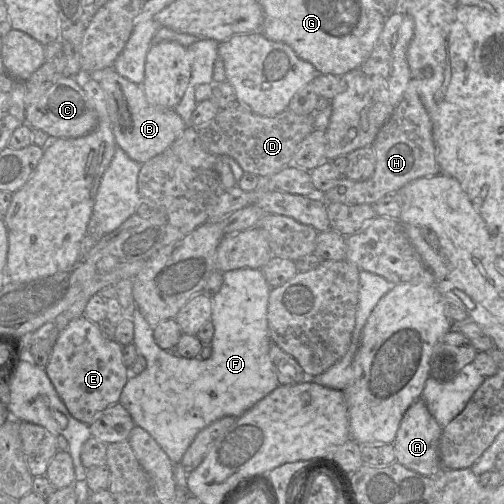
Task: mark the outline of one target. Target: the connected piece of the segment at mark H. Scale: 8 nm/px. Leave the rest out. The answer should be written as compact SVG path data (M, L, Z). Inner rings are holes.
M410 79L402 99L372 144L376 156L373 175L365 181L342 177L331 189L320 194L326 204L373 205L386 194L397 192L415 179L441 173L441 167L436 159L432 122L419 97L416 80Z

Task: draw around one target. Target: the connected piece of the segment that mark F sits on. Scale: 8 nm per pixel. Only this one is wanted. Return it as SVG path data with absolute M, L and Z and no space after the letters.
M241 268L241 269L235 269L235 270L231 270L231 271L227 271L227 272L223 273L223 284L222 284L222 287L221 287L220 291L216 295L214 295L213 298L212 298L211 322L214 325L214 335L213 335L213 339L212 339L212 341L210 343L210 346L212 348L212 355L207 360L202 360L200 358L184 358L184 357L181 357L181 356L179 356L177 354L176 349L175 350L164 350L164 349L160 348L156 344L156 342L154 340L154 336L153 336L154 329L145 320L145 318L141 314L140 310L136 309L136 304L135 304L135 310L134 310L134 313L133 313L133 316L132 316L132 319L131 319L132 322L133 322L133 325L134 325L134 340L133 340L133 344L136 346L138 354L142 355L146 359L147 367L141 374L137 375L136 377L129 377L126 385L124 386L124 388L122 390L122 393L121 393L121 396L120 396L120 399L119 399L119 403L121 403L124 406L124 408L129 412L129 414L132 417L135 425L143 428L144 430L146 430L155 439L155 441L161 446L161 448L164 450L164 452L168 455L168 457L170 458L171 462L174 464L174 478L175 478L176 484L177 484L177 486L179 488L187 489L187 475L188 475L188 473L184 470L184 468L182 467L180 462L181 462L182 457L184 456L185 452L187 451L189 446L194 441L194 439L197 436L197 434L200 431L202 431L204 428L209 426L210 424L214 423L215 421L217 421L217 420L219 420L219 419L221 419L221 418L223 418L225 416L233 416L235 418L239 418L244 413L246 413L249 409L251 409L255 404L257 404L261 399L263 399L265 396L267 396L272 391L274 391L278 386L280 386L278 378L277 378L277 375L276 375L275 370L274 370L274 365L273 365L272 360L270 358L270 347L272 345L272 340L271 340L271 337L270 337L270 332L269 332L269 327L268 327L268 301L269 301L270 291L271 291L271 287L267 283L267 281L265 279L264 274L263 274L261 269Z

